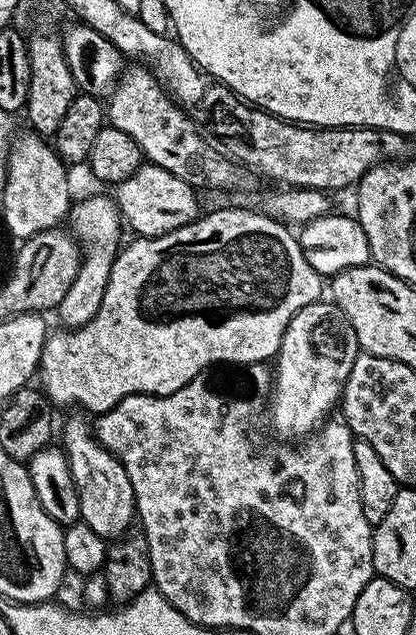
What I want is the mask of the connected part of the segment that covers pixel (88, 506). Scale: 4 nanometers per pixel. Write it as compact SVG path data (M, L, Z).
M85 418L67 419L65 427L62 430L60 427L59 442L67 456L69 471L79 492L81 521L86 522L93 531L99 532L99 536L103 536L106 540L116 540L132 527L129 525L134 525L137 501L123 464L110 450L101 446L95 437L90 419Z

